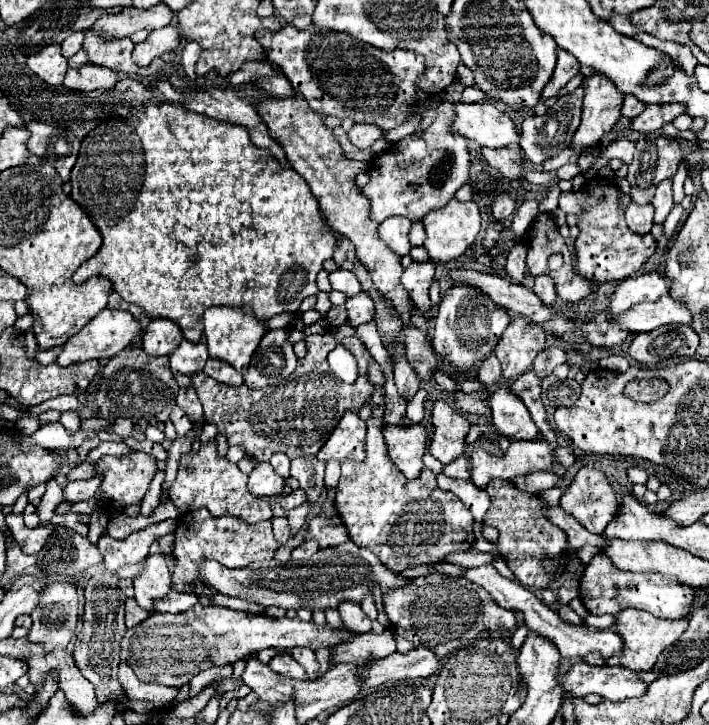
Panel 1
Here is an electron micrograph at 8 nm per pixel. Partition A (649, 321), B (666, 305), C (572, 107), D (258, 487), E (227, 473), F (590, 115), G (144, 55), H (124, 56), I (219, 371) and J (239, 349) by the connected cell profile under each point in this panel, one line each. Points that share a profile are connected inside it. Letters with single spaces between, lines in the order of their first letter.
A B
C
D
E
F
G
H
I
J

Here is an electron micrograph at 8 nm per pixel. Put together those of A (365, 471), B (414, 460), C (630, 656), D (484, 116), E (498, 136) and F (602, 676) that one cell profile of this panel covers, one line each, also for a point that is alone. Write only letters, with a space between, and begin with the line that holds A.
A
B
C
D E
F

